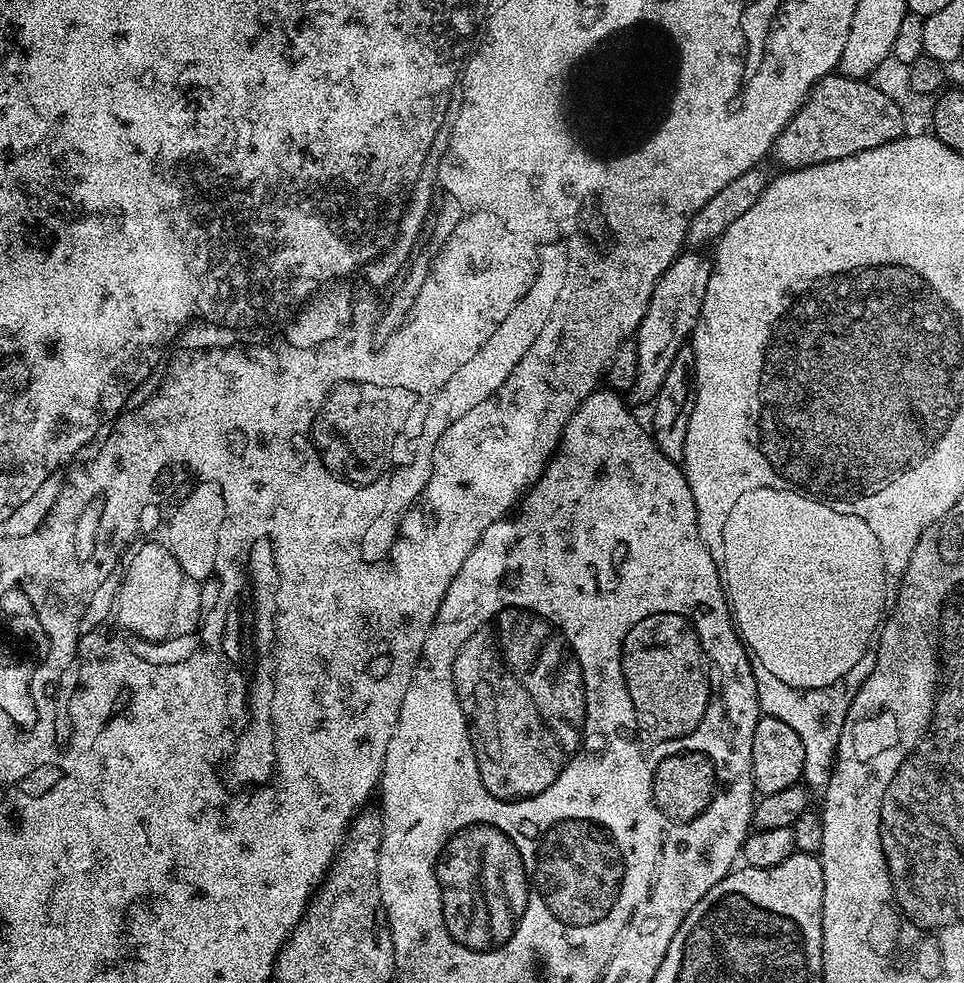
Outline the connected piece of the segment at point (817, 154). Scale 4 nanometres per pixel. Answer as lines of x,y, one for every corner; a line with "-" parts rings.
843,74
823,76
816,83
816,87
808,93
807,100
796,111
794,118
790,118
790,122
784,127
776,143
772,145
771,155
776,156
781,169
791,170
818,166
822,162
834,162
838,158
846,158
850,154
858,154
874,146
894,142
906,132
904,112
900,107
897,100
882,94
882,90
878,90
867,79

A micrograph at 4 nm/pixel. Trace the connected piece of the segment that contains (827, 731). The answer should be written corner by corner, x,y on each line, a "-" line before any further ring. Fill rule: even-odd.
878,622
876,628
872,629
872,636
869,637
868,644
865,645
856,663
827,684
790,684
787,680
776,676
776,673
760,660
758,652
754,650
749,652
752,673
755,676
755,684
758,686
760,711
763,715
781,719
786,726
791,726
798,732
798,738
801,739
802,746
806,750
805,773
824,771
827,773
835,765
836,747
838,738
841,737
842,726
845,724
846,714
849,712
855,694
861,689
862,682
869,677
870,670
873,669
883,629
884,622

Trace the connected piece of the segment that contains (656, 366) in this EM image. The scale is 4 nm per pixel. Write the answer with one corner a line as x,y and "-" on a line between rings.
684,250
654,281
650,302
644,306
644,317
638,321
634,332
634,343
638,350
638,374
635,384
630,389
631,395
648,401
655,397
662,386
666,370
670,370
677,348
681,347
682,342
687,341
696,329
704,301
704,291
710,283
711,273
711,255
700,250

